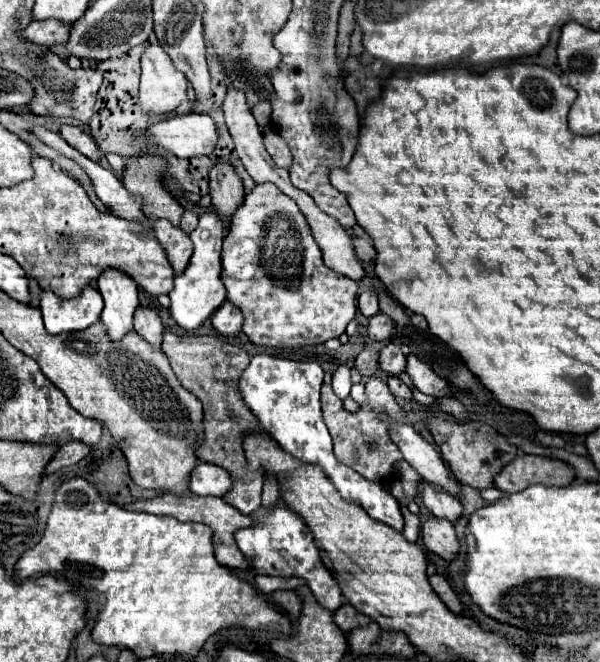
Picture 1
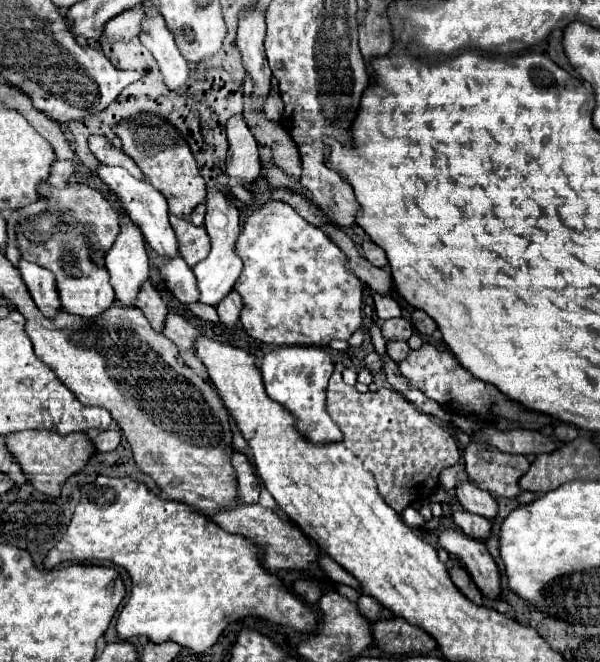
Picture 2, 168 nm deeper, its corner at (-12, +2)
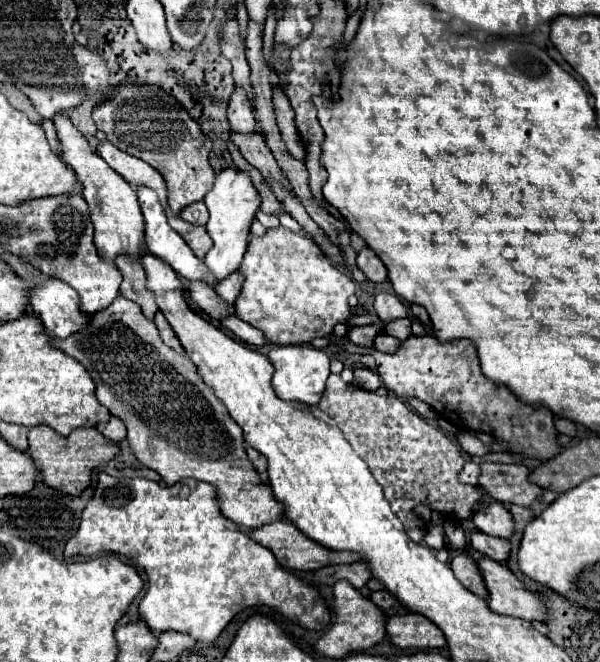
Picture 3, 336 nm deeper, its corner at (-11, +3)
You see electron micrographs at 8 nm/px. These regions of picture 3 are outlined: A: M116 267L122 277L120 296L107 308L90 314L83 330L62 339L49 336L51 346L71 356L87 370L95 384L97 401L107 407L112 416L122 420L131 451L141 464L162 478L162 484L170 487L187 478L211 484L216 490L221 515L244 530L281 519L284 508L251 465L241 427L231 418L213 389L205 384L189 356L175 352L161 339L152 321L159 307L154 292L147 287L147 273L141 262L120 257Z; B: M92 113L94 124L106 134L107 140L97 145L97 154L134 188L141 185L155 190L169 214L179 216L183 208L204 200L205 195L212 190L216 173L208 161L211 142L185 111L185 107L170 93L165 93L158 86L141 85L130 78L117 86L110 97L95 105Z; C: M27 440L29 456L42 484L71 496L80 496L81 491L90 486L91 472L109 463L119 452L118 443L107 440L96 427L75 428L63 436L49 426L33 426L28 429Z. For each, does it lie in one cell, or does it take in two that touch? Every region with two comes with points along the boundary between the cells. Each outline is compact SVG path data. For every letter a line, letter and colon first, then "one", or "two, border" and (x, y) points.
A: two, border (120, 295), (134, 301), (142, 313), (151, 321)
B: two, border (107, 141), (135, 157), (140, 157), (162, 177), (166, 186), (167, 209)
C: one

